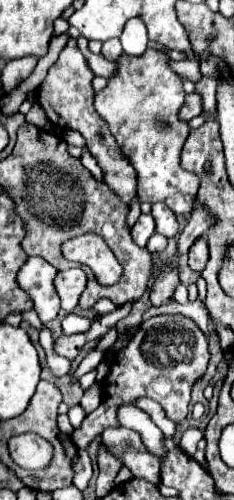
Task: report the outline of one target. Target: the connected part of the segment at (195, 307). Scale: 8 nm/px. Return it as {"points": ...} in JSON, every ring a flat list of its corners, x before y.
{"points":[[175,300,171,304,165,304,160,307,150,307,143,315,143,321,162,314,183,314,187,318,191,318,203,332,205,336,211,336,211,328,209,328,209,314,205,310,205,304,201,300,195,300,191,304,177,304]]}

